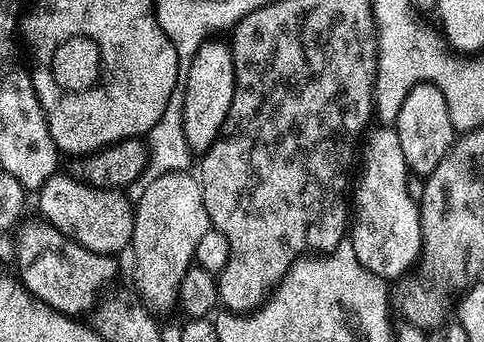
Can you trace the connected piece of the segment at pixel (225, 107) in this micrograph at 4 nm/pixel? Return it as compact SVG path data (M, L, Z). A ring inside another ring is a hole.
M209 38L193 54L191 64L181 80L181 91L185 94L183 103L183 129L192 153L202 154L213 146L225 126L225 114L229 114L229 102L233 102L235 71L231 45L223 38Z

